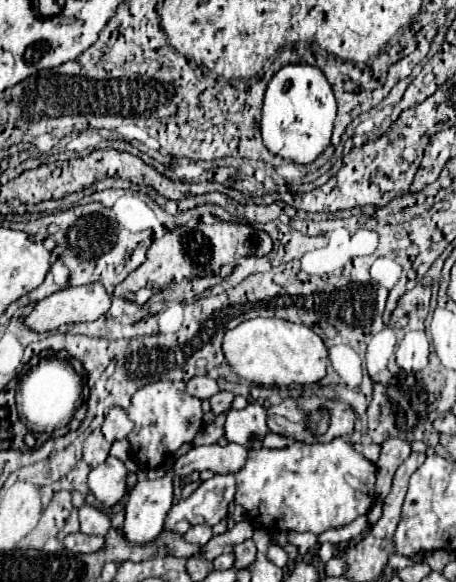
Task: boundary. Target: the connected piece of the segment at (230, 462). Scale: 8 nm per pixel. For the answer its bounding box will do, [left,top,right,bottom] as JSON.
[173,442,247,478]

